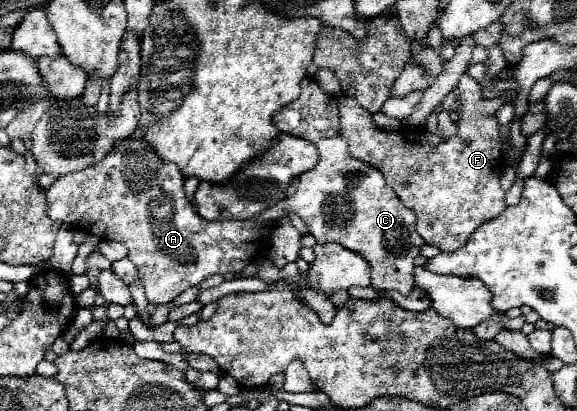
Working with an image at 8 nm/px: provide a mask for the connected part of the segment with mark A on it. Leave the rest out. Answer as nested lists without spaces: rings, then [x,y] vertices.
[[[131,136],[113,144],[111,154],[107,154],[95,166],[59,176],[59,180],[47,190],[47,214],[51,220],[67,222],[77,230],[83,228],[87,234],[95,234],[103,240],[123,242],[129,248],[129,258],[137,266],[139,278],[145,284],[147,300],[155,304],[171,302],[181,292],[201,284],[213,274],[241,272],[257,256],[263,256],[267,252],[271,234],[271,226],[265,226],[257,220],[201,220],[195,208],[187,202],[187,196],[183,192],[183,176],[177,166],[173,166],[173,162],[161,162],[161,158],[153,154],[153,146],[149,146],[145,138]]]

